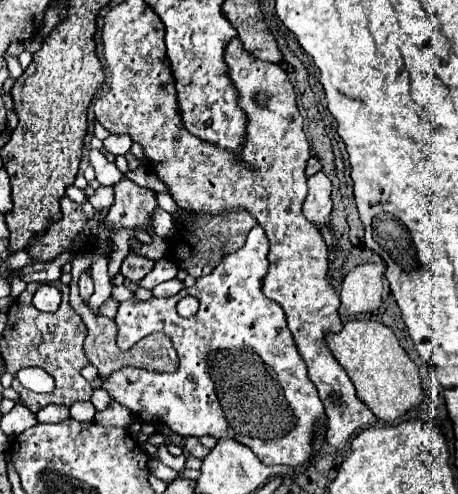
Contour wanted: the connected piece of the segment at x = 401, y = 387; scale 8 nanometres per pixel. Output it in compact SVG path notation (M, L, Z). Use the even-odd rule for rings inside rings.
M350 320L344 324L342 332L328 334L326 344L334 358L342 364L350 376L358 398L386 424L396 422L406 412L424 404L426 394L422 388L422 376L418 366L410 360L406 350L400 346L394 332L372 320Z

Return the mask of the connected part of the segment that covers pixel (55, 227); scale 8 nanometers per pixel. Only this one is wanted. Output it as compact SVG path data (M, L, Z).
M64 196L60 200L60 206L62 206L62 220L52 224L40 240L32 240L32 244L30 244L28 254L40 262L54 260L60 252L66 252L66 250L78 252L78 250L86 248L80 232L88 218L82 214L80 204L76 204L68 196Z

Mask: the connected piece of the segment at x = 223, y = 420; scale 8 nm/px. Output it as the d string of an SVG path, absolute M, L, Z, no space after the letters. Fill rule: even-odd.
M254 226L248 232L246 244L224 256L220 264L208 274L198 278L196 286L184 288L170 298L150 298L146 302L128 300L120 302L116 324L118 324L118 348L128 350L144 336L152 332L164 332L180 358L178 374L158 374L144 368L124 366L114 372L108 380L102 382L102 388L120 404L132 410L142 422L160 422L166 424L172 432L180 436L214 436L214 438L232 438L248 446L264 464L288 464L300 466L310 460L314 448L314 436L320 432L320 426L326 424L324 406L318 398L318 390L306 374L306 364L296 350L294 338L286 326L286 316L280 304L264 296L262 284L268 272L268 238L262 226ZM184 296L196 296L200 308L192 318L180 318L176 304Z

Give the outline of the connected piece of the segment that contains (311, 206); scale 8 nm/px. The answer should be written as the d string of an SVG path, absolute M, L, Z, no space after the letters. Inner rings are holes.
M320 170L308 178L310 192L304 202L304 216L314 222L314 224L324 224L328 222L330 210L332 210L332 182L328 176Z

